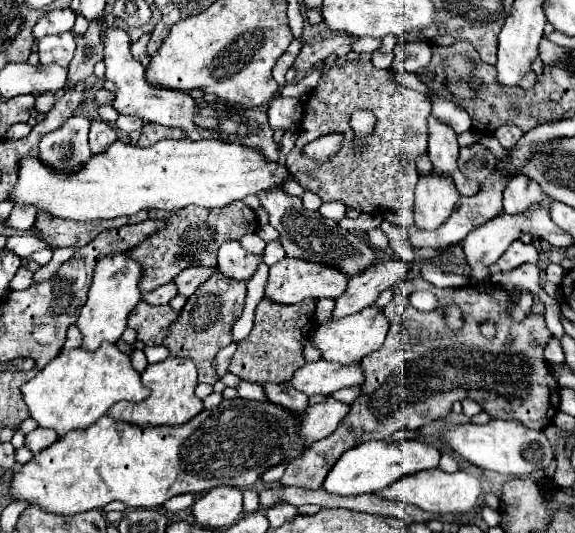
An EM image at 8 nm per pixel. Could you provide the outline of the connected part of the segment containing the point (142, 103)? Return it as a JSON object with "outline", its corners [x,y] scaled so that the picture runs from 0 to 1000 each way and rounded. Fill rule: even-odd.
{"outline":[[[183,60],[183,124],[186,124],[186,150],[203,161],[197,199],[210,214],[235,214],[252,229],[280,229],[283,236],[315,240],[329,263],[384,263],[398,270],[419,270],[426,278],[450,281],[464,304],[482,304],[482,270],[475,263],[475,244],[468,240],[464,214],[447,203],[419,203],[409,195],[381,191],[357,191],[336,188],[325,173],[297,169],[270,161],[256,150],[252,128],[231,113],[224,98],[224,68],[221,60]]]}

